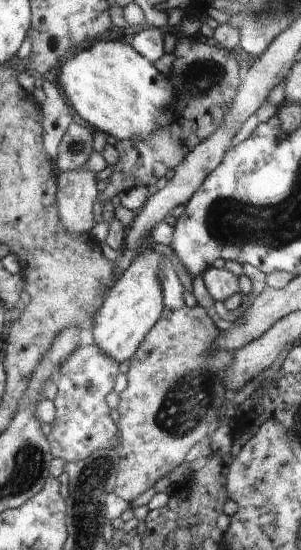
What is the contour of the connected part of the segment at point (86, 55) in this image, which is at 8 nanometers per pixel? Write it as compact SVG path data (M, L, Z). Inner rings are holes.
M100 41L94 47L80 51L67 59L60 69L61 91L72 109L88 125L116 137L118 140L136 139L154 134L170 124L170 107L174 107L174 85L170 79L152 65L151 60L140 55L130 44L118 41Z

